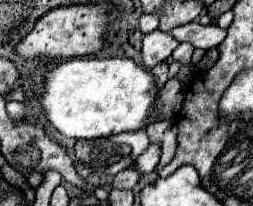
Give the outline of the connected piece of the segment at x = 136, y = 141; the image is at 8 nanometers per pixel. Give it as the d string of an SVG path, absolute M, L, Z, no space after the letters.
M145 130L113 134L107 137L107 139L115 142L115 144L129 144L133 158L139 158L139 154L149 146L149 136L147 136Z

